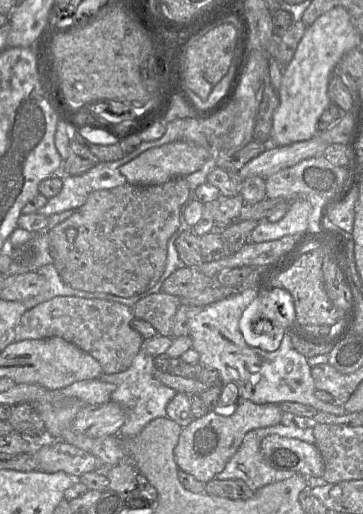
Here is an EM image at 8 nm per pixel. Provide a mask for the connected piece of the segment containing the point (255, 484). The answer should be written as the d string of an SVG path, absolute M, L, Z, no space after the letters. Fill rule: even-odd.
M281 423L275 426L252 430L245 435L237 452L228 461L223 471L217 474L215 478L218 480L241 479L250 489L257 491L266 485L300 475L294 471L277 470L267 462L261 451L261 443L265 437L272 434L277 434L282 437L295 438L310 444L315 444L315 437L312 428L301 429L285 426Z

